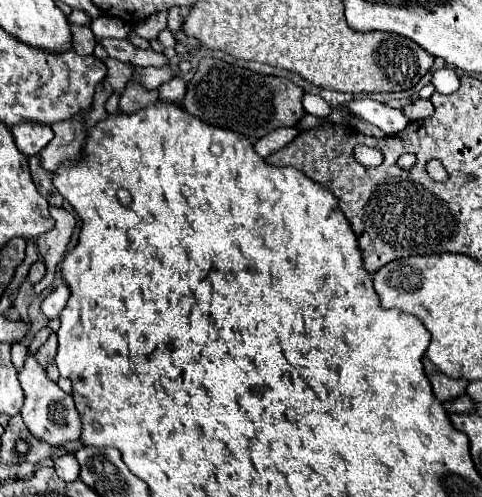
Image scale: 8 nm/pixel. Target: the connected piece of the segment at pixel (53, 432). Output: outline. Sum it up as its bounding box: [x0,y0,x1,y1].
[19,353,81,447]

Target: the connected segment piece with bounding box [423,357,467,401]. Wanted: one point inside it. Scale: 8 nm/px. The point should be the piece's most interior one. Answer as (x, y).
(444, 388)

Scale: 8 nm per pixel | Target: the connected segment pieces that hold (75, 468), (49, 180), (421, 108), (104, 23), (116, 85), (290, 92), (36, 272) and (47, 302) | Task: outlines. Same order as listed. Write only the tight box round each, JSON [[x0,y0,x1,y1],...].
[[53,455,79,481],[29,155,63,207],[403,99,435,121],[91,15,129,39],[107,59,131,95],[183,57,305,143],[27,259,47,283],[41,283,71,319]]

